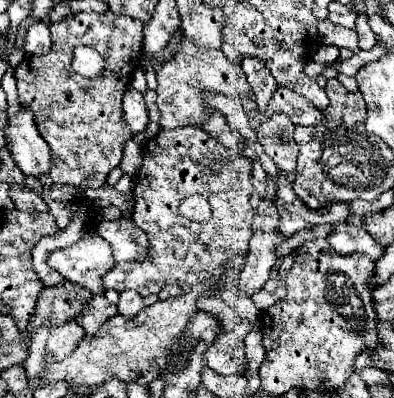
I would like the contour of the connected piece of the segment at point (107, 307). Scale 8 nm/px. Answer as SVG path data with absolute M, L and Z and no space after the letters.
M101 292L95 296L91 294L89 306L75 318L75 322L85 330L85 336L93 336L101 328L101 324L115 314L117 314L117 308L113 304L109 304L105 294Z

